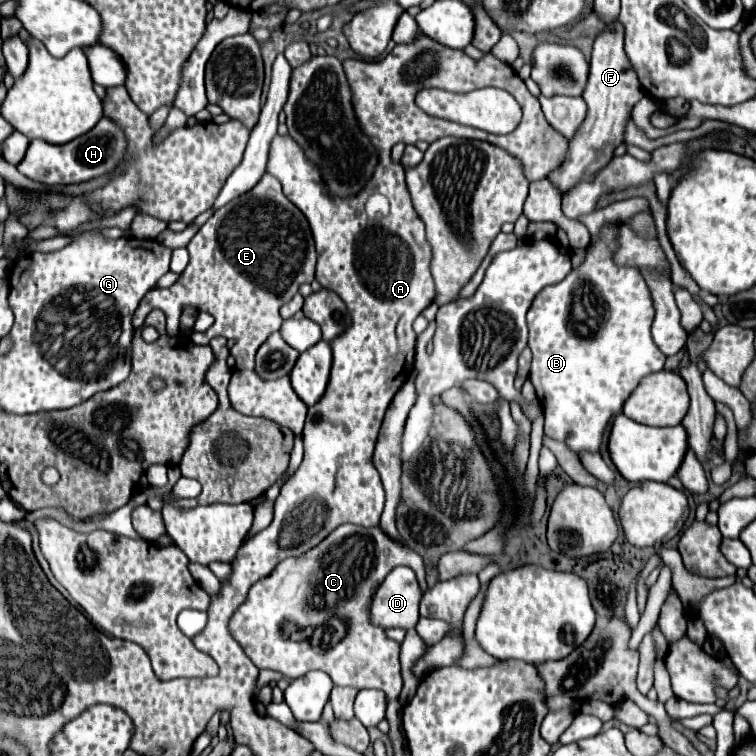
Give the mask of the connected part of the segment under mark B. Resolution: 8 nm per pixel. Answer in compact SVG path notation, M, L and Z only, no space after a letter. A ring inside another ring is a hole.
M604 224L598 232L598 238L596 240L590 240L588 248L586 248L586 258L584 262L572 270L562 282L554 284L554 286L548 286L544 288L532 302L530 310L528 310L528 330L530 330L530 336L528 336L528 346L534 354L532 358L532 370L530 370L530 382L534 384L536 388L536 394L538 394L538 400L544 404L544 414L546 414L546 424L544 424L544 432L556 440L564 440L576 454L580 450L590 450L590 452L598 452L600 448L600 442L602 442L602 434L604 434L604 428L606 424L610 422L610 418L614 414L620 414L622 412L622 404L624 400L630 396L630 392L638 386L638 382L652 374L652 372L660 372L664 368L664 360L666 356L658 350L658 346L654 344L652 336L650 336L650 326L652 326L652 320L654 320L654 308L652 308L652 302L648 298L648 286L644 284L644 278L642 274L632 268L632 266L618 266L614 262L614 252L618 250L618 224Z

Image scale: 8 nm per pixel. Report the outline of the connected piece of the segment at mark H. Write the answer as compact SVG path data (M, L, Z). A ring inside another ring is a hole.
M102 118L90 132L62 146L48 144L44 140L32 140L22 162L16 168L20 174L44 186L70 186L110 174L124 158L124 152L126 152L126 138L122 130L112 120Z

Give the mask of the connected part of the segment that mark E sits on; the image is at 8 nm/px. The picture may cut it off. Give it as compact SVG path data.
M264 174L250 192L214 212L190 240L188 252L190 262L176 284L168 289L152 288L136 308L132 326L140 328L146 314L158 308L168 318L168 336L178 336L178 318L186 306L206 310L216 322L206 332L193 332L190 339L198 345L208 345L218 334L234 340L230 354L236 358L236 366L228 386L232 406L240 414L274 420L300 436L306 404L292 390L289 375L275 381L260 380L254 372L254 354L280 328L280 306L292 300L298 288L308 282L308 274L314 274L316 250L306 216L282 194L280 182Z

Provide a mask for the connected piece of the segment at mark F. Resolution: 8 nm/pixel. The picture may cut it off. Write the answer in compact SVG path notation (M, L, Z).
M612 22L604 28L604 32L594 42L594 52L590 60L590 76L584 90L584 100L588 104L588 112L572 140L568 142L568 152L562 164L548 174L548 180L556 186L556 190L564 196L578 182L588 182L612 160L614 148L622 144L626 122L630 120L630 112L638 100L646 96L644 88L638 84L638 76L624 52L624 28L620 22Z

